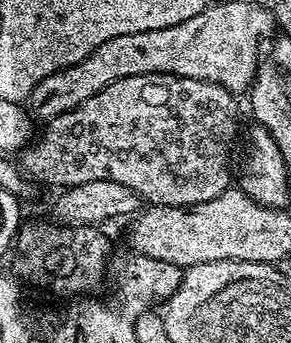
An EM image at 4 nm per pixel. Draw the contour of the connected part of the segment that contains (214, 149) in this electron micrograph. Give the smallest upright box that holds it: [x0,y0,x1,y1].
[21,74,239,207]

